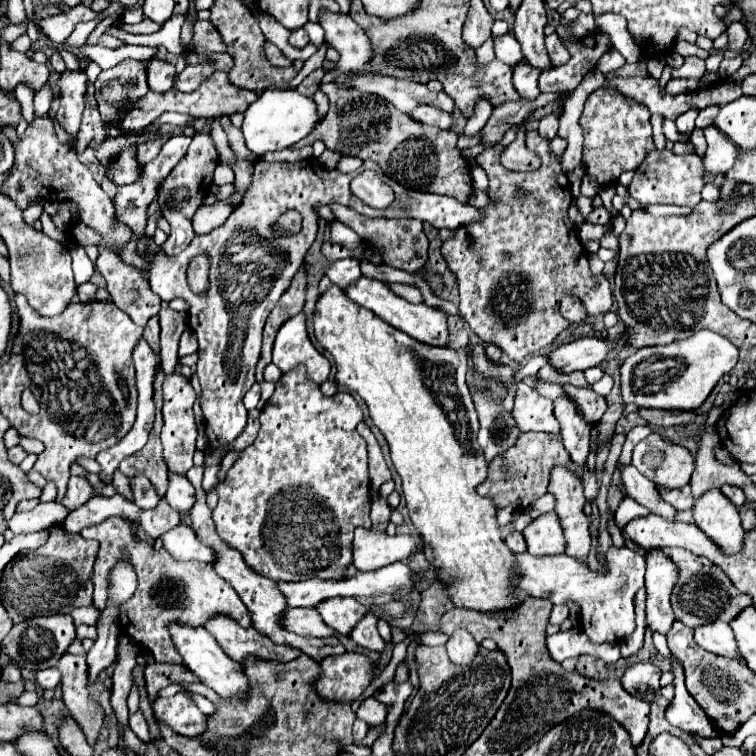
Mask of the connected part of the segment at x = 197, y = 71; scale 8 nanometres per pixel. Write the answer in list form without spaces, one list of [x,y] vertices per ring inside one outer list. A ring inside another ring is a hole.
[[[202,61],[202,63],[196,63],[196,65],[186,65],[186,69],[178,75],[174,87],[178,91],[196,91],[208,77],[212,77],[214,73],[214,65],[210,61]]]

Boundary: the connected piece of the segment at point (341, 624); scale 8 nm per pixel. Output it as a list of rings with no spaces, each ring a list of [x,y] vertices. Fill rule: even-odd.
[[[330,597],[320,601],[320,605],[316,605],[314,609],[322,617],[322,621],[328,627],[336,629],[336,633],[340,635],[350,635],[352,625],[356,625],[356,621],[360,621],[360,617],[364,617],[364,613],[370,611],[354,597]]]

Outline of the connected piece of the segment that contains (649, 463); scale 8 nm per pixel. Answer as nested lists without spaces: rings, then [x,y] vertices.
[[[650,433],[634,447],[632,465],[656,485],[680,489],[690,481],[694,455],[686,447],[666,441],[660,433]]]

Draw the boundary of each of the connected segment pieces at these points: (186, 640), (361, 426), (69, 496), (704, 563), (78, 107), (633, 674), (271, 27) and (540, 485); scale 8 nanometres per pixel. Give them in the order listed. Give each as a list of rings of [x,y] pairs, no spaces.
[[[172,621],[168,623],[168,633],[172,637],[172,643],[176,647],[176,651],[182,655],[184,665],[188,665],[188,669],[210,689],[214,689],[220,697],[244,697],[248,691],[248,679],[244,677],[240,665],[236,661],[232,661],[222,649],[220,645],[212,639],[212,635],[208,635],[208,631],[204,631],[202,627],[192,627],[180,621]]]
[[[358,423],[358,433],[364,437],[366,445],[368,445],[368,475],[370,475],[370,489],[378,491],[378,487],[390,479],[390,471],[386,467],[386,461],[382,457],[382,451],[378,447],[378,441],[374,437],[374,433],[370,431],[370,427],[366,423]]]
[[[72,475],[70,481],[68,481],[68,493],[66,493],[66,497],[64,497],[62,503],[64,503],[70,511],[74,511],[74,509],[78,509],[80,505],[84,505],[90,497],[94,497],[94,491],[92,491],[92,489],[94,489],[94,487],[88,483],[86,477]]]
[[[658,547],[656,551],[662,551],[678,567],[678,579],[672,591],[672,609],[676,621],[682,621],[688,627],[696,627],[696,625],[704,625],[704,615],[718,615],[720,621],[728,623],[732,621],[732,617],[736,617],[736,613],[740,613],[740,609],[752,605],[752,599],[736,591],[730,577],[706,557],[694,555],[678,547]]]
[[[64,71],[60,81],[62,103],[54,121],[64,129],[68,137],[76,137],[84,111],[84,93],[86,93],[86,75],[80,71]]]
[[[636,663],[624,673],[622,685],[630,695],[652,701],[656,699],[656,693],[660,693],[660,675],[662,671],[652,663]]]
[[[256,11],[256,19],[258,19],[261,30],[264,31],[264,37],[266,37],[270,43],[274,43],[288,59],[292,59],[292,61],[294,61],[294,59],[306,61],[306,59],[316,51],[316,47],[314,47],[312,43],[308,43],[304,49],[292,47],[292,45],[288,43],[288,39],[286,39],[286,29],[284,29],[274,17],[268,17],[266,13]]]
[[[523,432],[516,443],[504,451],[502,455],[496,455],[488,463],[488,477],[484,483],[476,487],[476,491],[488,499],[494,501],[496,507],[516,507],[526,509],[536,499],[548,493],[548,479],[552,469],[560,465],[566,467],[574,475],[582,475],[584,467],[574,463],[566,451],[560,434],[544,432]]]

